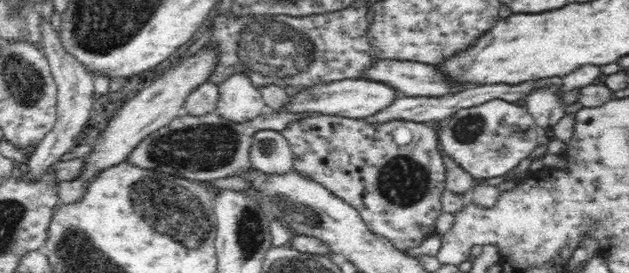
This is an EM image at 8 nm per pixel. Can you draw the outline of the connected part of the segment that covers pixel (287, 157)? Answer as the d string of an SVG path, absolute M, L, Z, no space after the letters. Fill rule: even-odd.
M266 129L254 134L250 145L251 166L264 174L286 174L293 170L294 153L281 131Z

